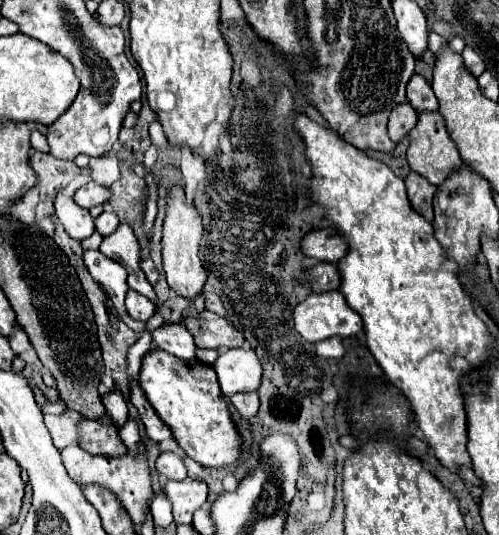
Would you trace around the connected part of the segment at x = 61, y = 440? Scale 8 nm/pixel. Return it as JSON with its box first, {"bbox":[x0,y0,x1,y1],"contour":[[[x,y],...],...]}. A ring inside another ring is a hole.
{"bbox":[44,409,83,448],"contour":[[[69,409],[62,415],[44,415],[44,423],[47,424],[47,430],[57,448],[78,444],[77,424],[80,417],[83,419],[78,412]]]}

